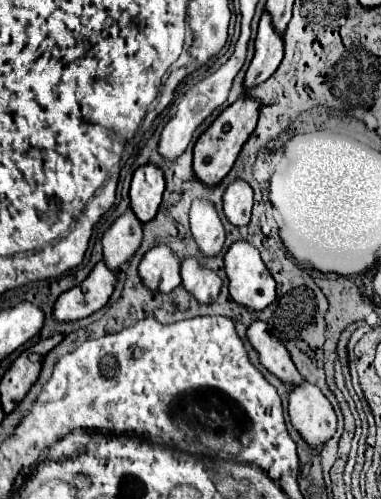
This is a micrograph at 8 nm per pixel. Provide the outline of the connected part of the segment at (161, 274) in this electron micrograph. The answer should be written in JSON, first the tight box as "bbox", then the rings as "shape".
{"bbox":[139,245,181,293],"shape":[[[155,245],[145,253],[139,275],[149,289],[169,293],[181,285],[181,261],[165,245]]]}

